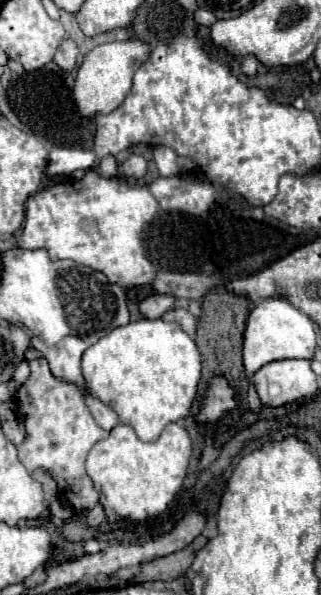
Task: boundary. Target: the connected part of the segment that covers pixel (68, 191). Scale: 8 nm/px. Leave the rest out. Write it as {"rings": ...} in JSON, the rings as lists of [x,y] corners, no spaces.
{"rings":[[[87,170],[81,180],[53,184],[27,200],[25,226],[17,246],[25,250],[47,250],[51,260],[73,260],[103,272],[111,284],[123,290],[147,286],[157,270],[147,260],[141,232],[159,214],[159,206],[147,186],[135,186],[121,178],[103,178]]]}

